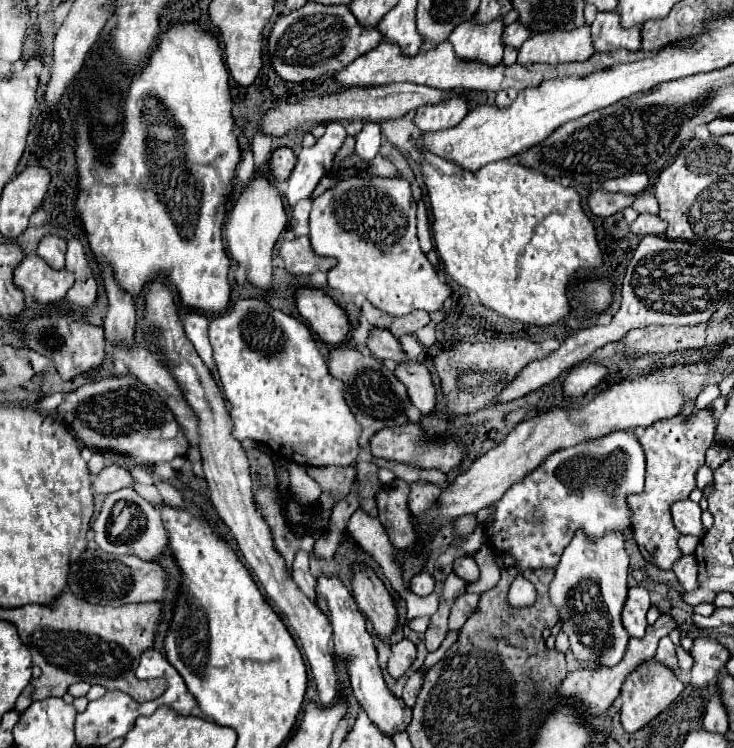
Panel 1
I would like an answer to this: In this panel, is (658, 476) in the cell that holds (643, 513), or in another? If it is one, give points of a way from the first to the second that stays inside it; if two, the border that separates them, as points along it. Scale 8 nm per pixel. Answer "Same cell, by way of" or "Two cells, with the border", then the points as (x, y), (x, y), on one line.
Same cell, by way of (646, 504), (657, 491)

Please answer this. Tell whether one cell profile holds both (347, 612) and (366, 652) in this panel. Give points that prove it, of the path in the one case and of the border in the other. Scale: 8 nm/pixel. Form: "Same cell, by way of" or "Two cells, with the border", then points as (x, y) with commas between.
Same cell, by way of (350, 643)

